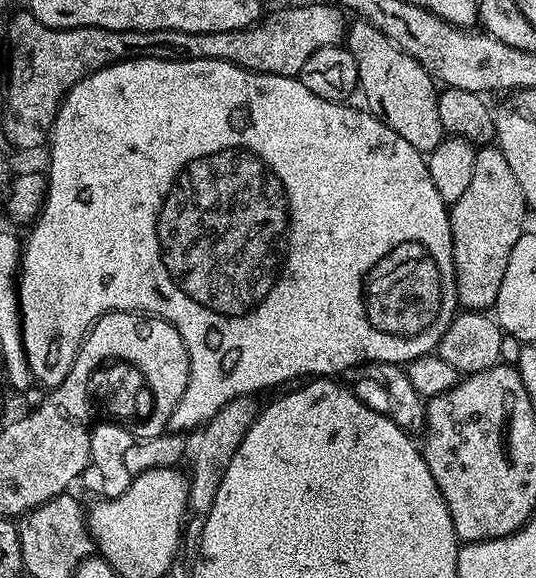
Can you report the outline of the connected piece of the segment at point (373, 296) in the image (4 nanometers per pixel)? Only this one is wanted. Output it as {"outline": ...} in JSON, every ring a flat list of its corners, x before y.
{"outline":[[122,59,118,63,108,65,104,69,94,71,88,77,84,77,72,90,62,98,58,106,58,112,54,118,54,128,50,130,48,140,48,152,50,151,50,171,46,181,46,200,41,213,29,228,30,236,24,239,22,248,22,262,20,274,16,279,16,294,18,296,17,314,22,317,22,340,24,341,24,353,28,357,28,369,35,384,43,383,46,389,53,389,68,377,70,366,74,358,78,356,78,350,82,347,82,340,90,332,90,324,96,322,102,315,110,311,136,311,153,315,164,321,168,321,180,333,184,345,188,349,190,358,190,376,188,385,170,414,169,430,174,433,190,433,201,428,228,401,232,401,241,395,257,396,258,391,266,391,269,387,278,387,289,379,301,380,303,377,338,377,341,371,349,367,357,368,359,365,372,363,396,363,405,365,416,357,437,352,440,337,444,337,444,329,452,322,455,315,459,314,458,286,454,276,454,246,452,245,452,229,450,228,450,213,448,204,442,200,440,193,436,193,436,185,432,185,430,171,426,167,426,159,423,152,418,151,400,133,392,133,388,125,381,123,374,115,365,109,357,111,354,107,346,107,345,102,333,103,324,97,316,97,312,89,303,85,301,78,292,75,266,75,263,71,246,71,235,63,220,61,219,59,159,59,157,61,143,62,140,59]]}

